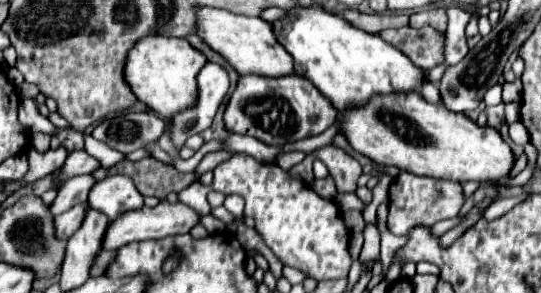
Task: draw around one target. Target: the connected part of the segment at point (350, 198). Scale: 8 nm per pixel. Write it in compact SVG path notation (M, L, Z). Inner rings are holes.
M338 193L334 197L334 201L338 201L338 205L342 207L342 211L348 211L348 209L364 209L362 201L356 195L346 195L346 193L342 195L342 193Z

